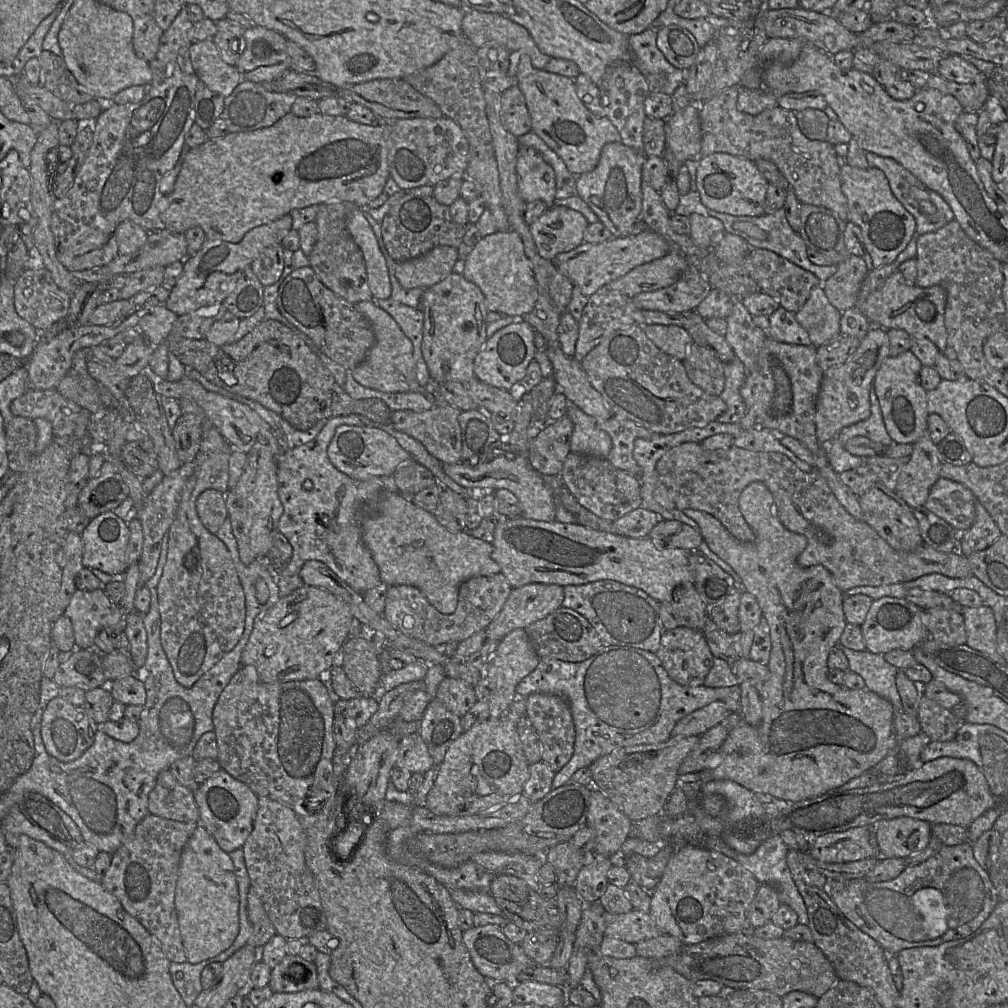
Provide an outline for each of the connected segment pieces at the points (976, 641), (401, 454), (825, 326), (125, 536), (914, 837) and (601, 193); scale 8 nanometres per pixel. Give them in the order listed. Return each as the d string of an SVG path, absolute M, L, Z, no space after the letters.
M985 604L980 607L963 607L961 614L967 633L966 645L987 654L1000 665L1006 665L997 650L998 627L990 607Z
M341 425L336 429L328 447L328 457L338 470L358 481L393 476L400 464L408 459L413 459L385 430L378 427L355 425Z
M822 285L815 286L795 319L804 328L815 348L840 335L842 313L829 302Z
M113 512L89 520L80 534L83 543L82 563L113 577L121 577L126 568L130 531L128 524Z
M910 817L880 820L875 824L880 858L907 858L924 850L932 837L932 824Z
M620 142L606 144L596 168L576 178L575 192L594 212L599 221L612 233L613 237L626 237L634 234L634 226L642 214L642 170L646 156Z

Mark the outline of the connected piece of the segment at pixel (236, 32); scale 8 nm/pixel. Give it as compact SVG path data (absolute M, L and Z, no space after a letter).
M221 19L217 23L217 33L213 38L221 58L231 66L236 66L245 48L245 28L238 23Z

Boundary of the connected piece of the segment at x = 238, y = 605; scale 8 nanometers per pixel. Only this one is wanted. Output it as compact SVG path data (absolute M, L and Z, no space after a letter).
M182 398L179 401L183 413L194 414L201 419L203 439L201 450L196 457L198 466L183 489L175 520L167 534L168 554L157 585L157 597L161 620L161 645L177 682L190 688L237 645L245 627L246 604L245 594L227 547L204 527L196 510L197 498L205 490L214 489L226 494L230 489L229 458L233 447L193 399Z

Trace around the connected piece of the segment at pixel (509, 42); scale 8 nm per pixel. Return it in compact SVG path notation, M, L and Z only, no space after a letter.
M464 9L462 34L475 48L500 45L510 53L526 54L534 68L544 70L551 57L543 54L523 26L504 15Z

